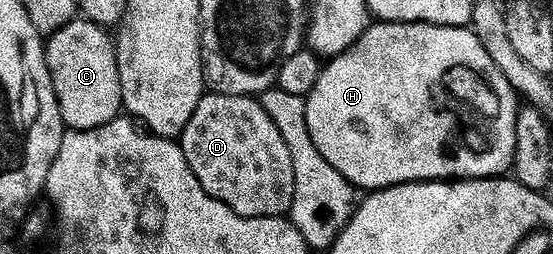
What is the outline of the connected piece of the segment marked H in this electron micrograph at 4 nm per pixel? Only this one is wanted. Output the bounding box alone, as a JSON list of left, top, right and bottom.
[304,21,519,192]

